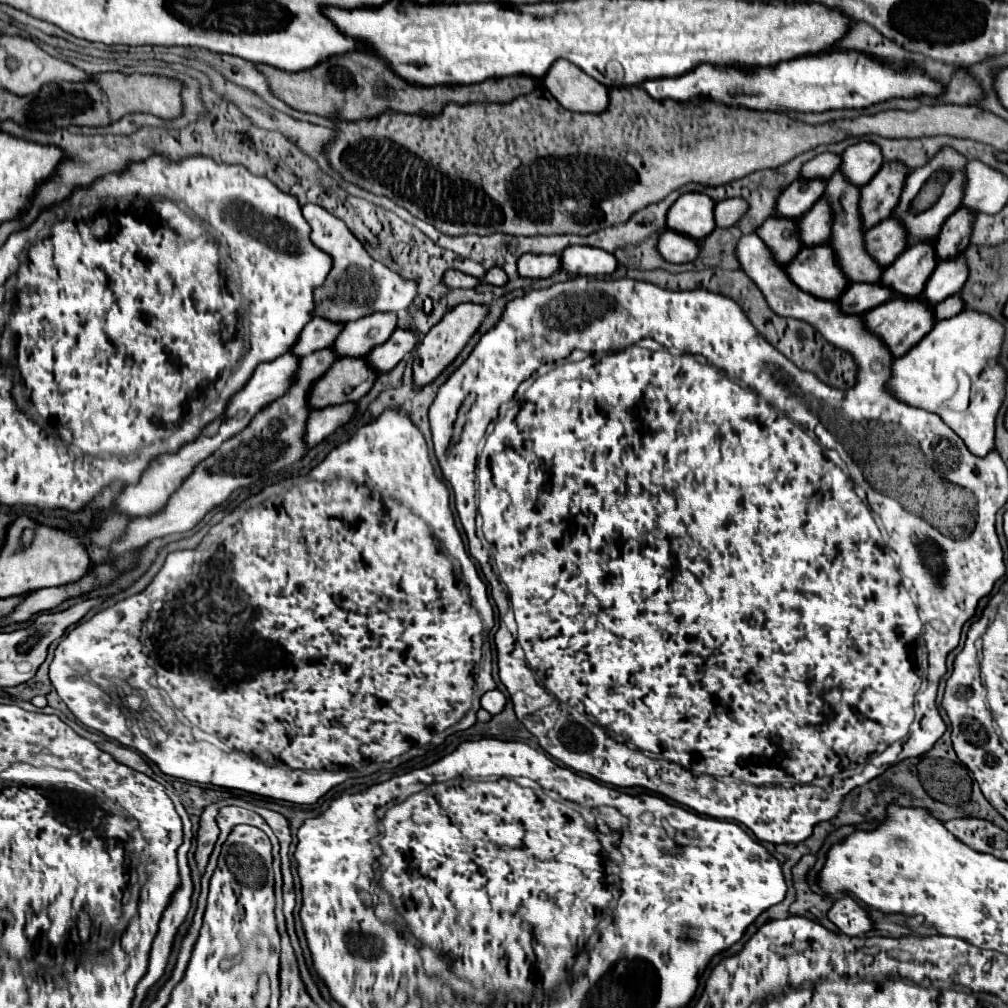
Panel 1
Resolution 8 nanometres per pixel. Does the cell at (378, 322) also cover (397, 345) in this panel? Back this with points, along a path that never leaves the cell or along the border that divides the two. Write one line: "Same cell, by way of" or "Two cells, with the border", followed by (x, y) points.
Two cells, with the border (363, 358), (366, 354), (370, 353), (372, 348), (385, 344), (386, 340), (390, 339), (390, 336), (397, 328)

